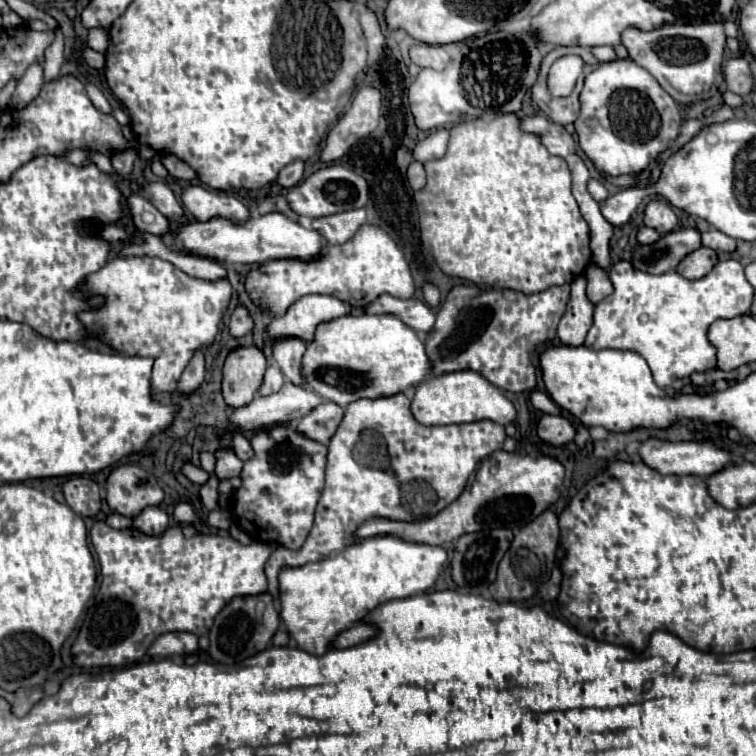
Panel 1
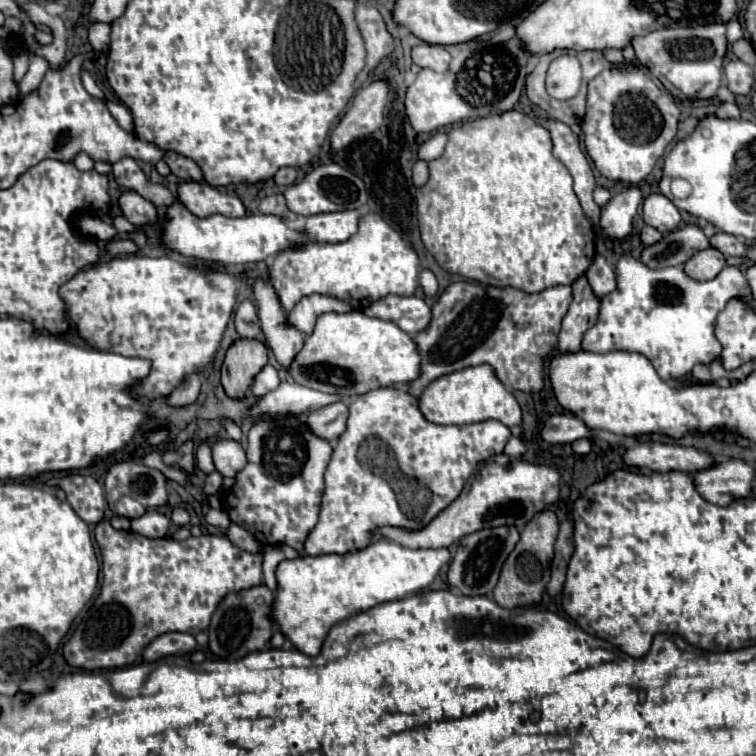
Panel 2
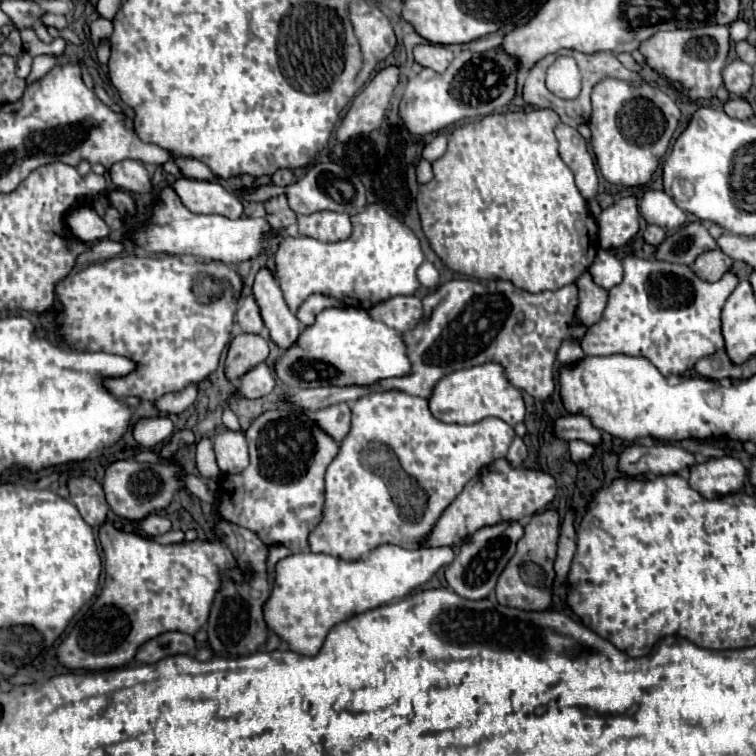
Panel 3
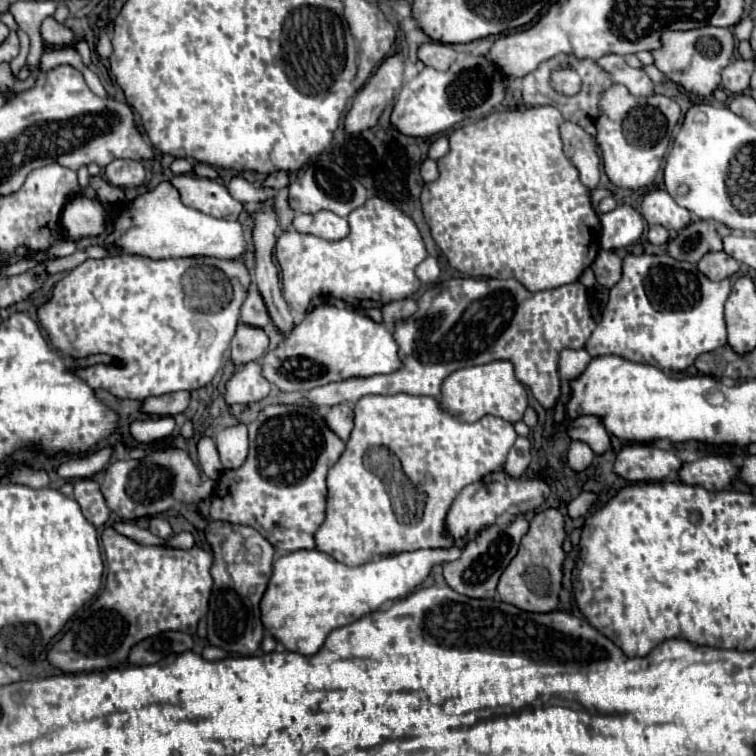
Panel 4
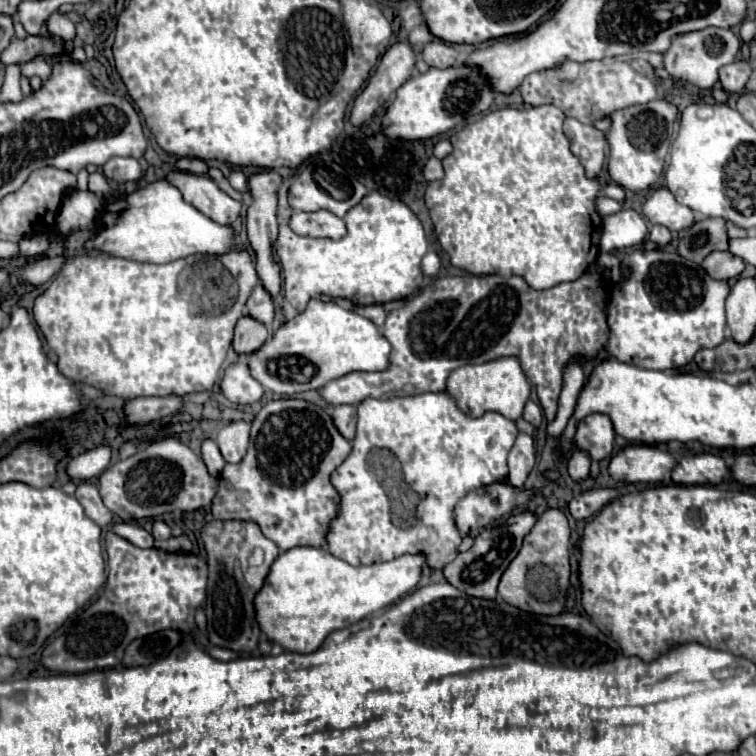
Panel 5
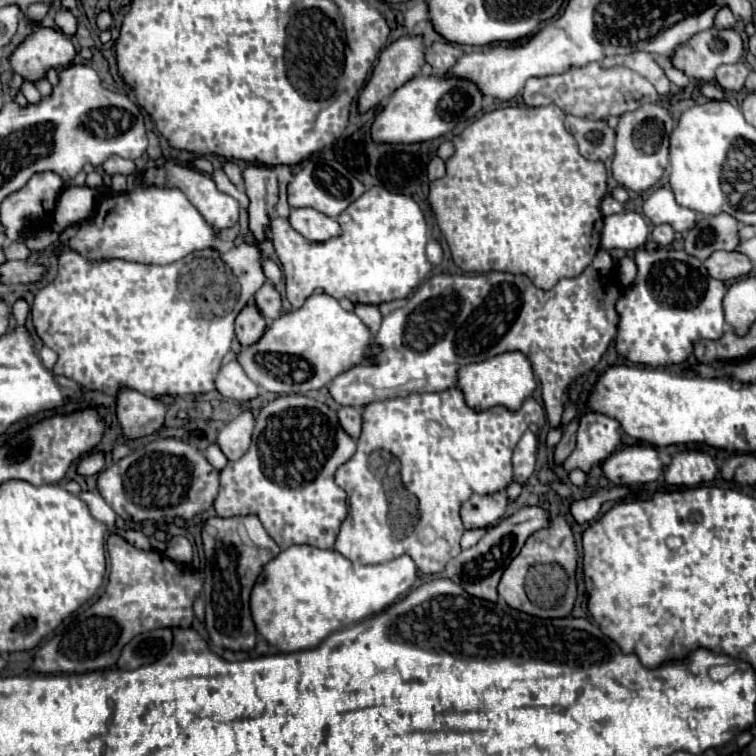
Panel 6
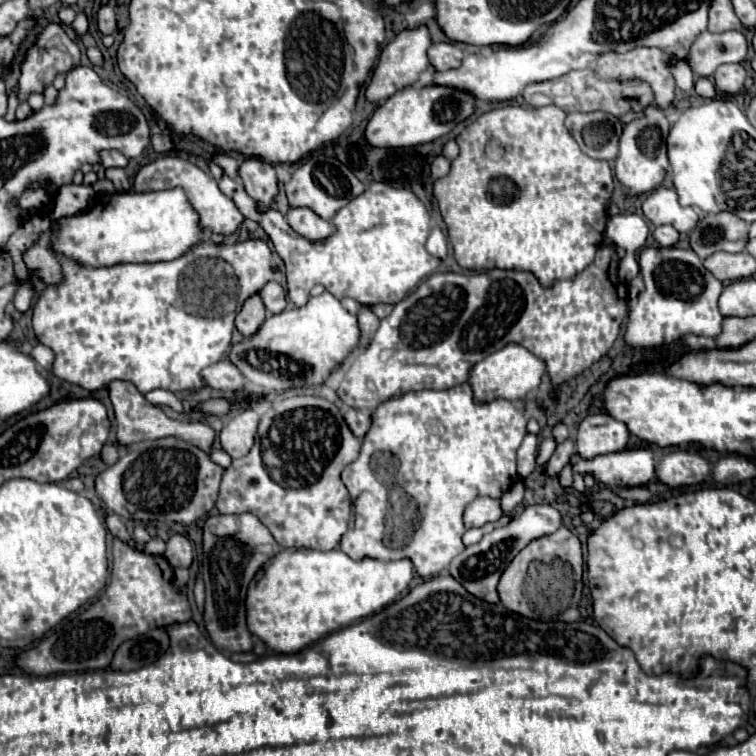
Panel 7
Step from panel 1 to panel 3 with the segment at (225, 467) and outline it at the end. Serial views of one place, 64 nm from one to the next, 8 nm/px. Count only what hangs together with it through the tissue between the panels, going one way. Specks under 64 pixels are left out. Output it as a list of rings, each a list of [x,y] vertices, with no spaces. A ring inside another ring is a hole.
[[[222,432],[214,438],[216,462],[222,474],[238,474],[248,466],[248,444],[242,432]]]

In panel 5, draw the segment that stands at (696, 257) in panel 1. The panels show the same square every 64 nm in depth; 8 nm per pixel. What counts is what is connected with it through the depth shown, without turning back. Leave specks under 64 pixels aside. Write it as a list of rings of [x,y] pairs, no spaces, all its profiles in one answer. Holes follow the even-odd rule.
[[[730,252],[708,254],[708,258],[704,258],[704,262],[702,262],[702,268],[714,280],[730,280],[730,278],[738,276],[744,270],[744,266],[746,266],[744,260],[732,256]]]

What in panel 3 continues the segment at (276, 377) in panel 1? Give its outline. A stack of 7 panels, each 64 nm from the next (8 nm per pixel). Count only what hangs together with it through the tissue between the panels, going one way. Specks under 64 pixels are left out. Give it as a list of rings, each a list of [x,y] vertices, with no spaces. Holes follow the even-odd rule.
[[[262,362],[260,366],[256,366],[256,370],[250,370],[248,374],[244,374],[244,378],[238,380],[238,396],[246,398],[266,396],[274,388],[276,388],[276,376],[266,362]]]

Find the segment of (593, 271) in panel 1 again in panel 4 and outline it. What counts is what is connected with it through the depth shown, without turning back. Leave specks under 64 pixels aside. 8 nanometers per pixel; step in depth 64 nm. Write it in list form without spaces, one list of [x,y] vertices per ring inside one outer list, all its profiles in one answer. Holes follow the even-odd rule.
[[[600,250],[592,264],[592,270],[604,288],[612,288],[622,278],[622,260],[614,252]]]

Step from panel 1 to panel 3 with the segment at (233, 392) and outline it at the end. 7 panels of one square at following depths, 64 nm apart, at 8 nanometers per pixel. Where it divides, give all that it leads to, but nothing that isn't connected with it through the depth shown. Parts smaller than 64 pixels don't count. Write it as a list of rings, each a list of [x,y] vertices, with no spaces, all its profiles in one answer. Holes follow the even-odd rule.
[[[236,334],[226,356],[224,374],[228,380],[238,380],[268,358],[268,342],[254,334]]]

